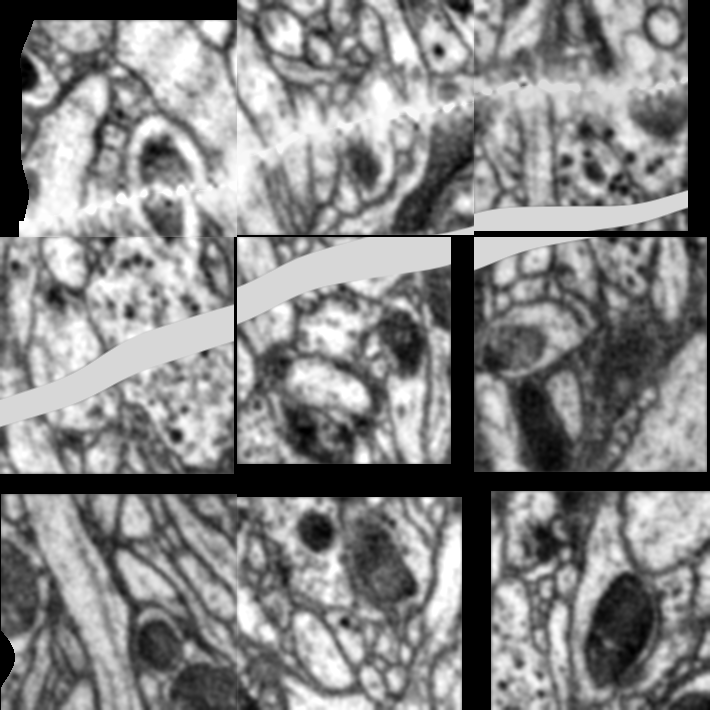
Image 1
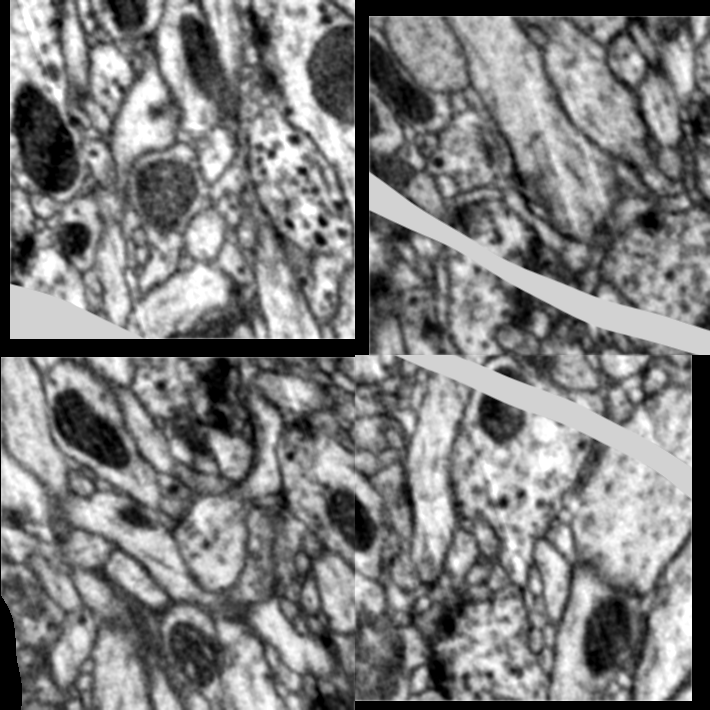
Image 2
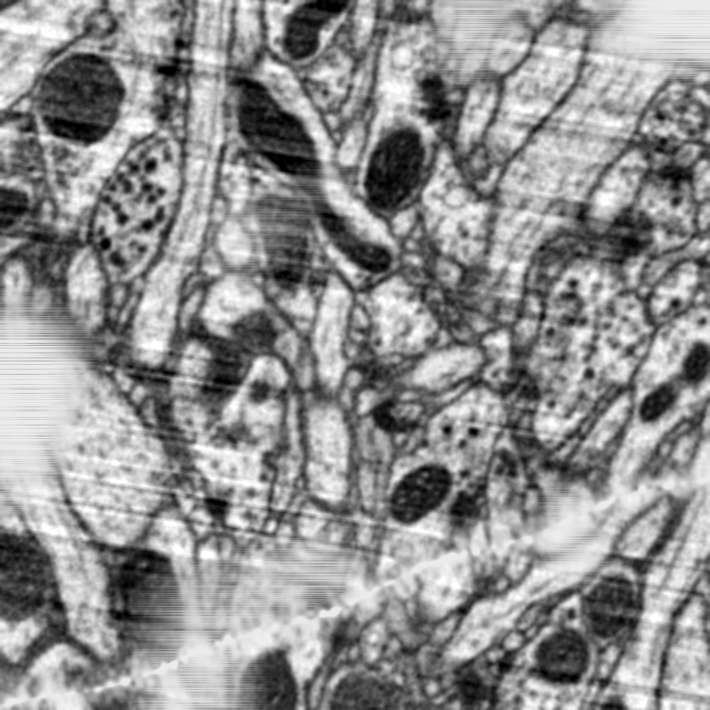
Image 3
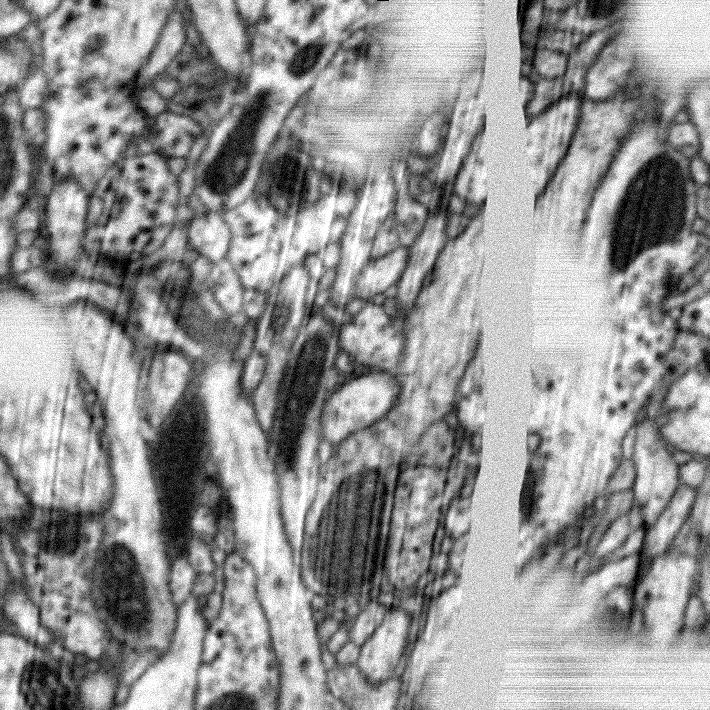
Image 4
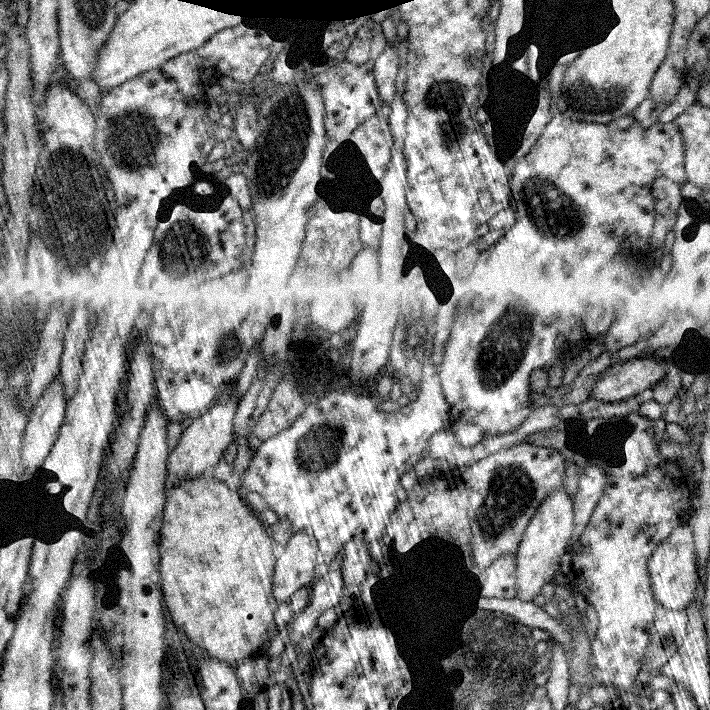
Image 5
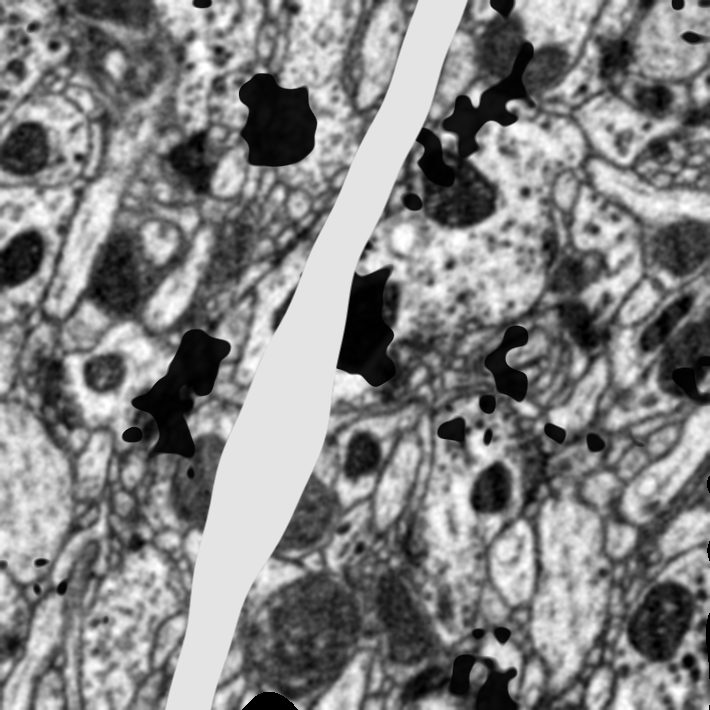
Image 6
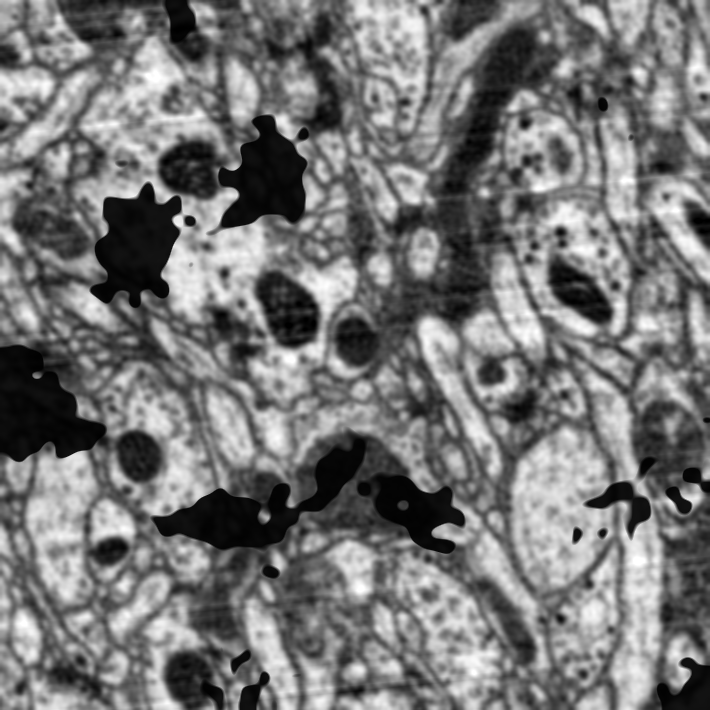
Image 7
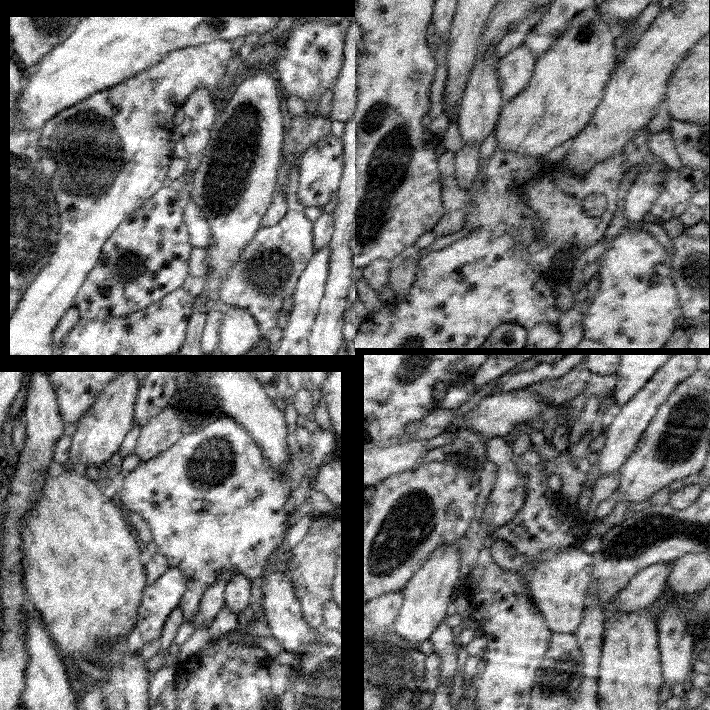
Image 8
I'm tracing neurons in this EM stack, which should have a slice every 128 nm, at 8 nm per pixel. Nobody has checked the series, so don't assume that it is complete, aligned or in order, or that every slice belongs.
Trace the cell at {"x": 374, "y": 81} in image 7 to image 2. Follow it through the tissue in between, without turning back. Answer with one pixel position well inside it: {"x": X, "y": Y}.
{"x": 110, "y": 78}

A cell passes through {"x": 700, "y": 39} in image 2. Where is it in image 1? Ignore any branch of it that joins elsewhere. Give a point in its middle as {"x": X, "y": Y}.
{"x": 338, "y": 14}

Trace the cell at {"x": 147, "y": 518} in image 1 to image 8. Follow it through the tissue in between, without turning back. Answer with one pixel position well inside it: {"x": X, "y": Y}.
{"x": 676, "y": 443}

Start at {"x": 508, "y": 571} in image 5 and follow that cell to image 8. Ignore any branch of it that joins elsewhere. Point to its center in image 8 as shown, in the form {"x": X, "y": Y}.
{"x": 383, "y": 611}

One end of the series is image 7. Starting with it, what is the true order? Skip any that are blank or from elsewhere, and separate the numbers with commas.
7, 6, 5, 8, 2, 3, 1, 4

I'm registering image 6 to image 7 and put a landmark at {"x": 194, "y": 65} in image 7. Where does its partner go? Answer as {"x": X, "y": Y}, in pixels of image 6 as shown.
{"x": 450, "y": 93}

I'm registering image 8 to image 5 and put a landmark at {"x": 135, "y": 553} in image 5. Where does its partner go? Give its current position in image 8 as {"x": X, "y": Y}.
{"x": 9, "y": 564}

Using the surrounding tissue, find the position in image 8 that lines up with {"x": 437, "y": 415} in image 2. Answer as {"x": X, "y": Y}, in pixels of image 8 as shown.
{"x": 280, "y": 462}

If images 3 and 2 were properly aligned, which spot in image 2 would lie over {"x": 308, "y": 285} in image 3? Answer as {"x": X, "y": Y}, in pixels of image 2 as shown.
{"x": 135, "y": 263}

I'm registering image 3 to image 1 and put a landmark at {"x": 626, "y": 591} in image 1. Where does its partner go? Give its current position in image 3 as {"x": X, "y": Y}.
{"x": 142, "y": 547}

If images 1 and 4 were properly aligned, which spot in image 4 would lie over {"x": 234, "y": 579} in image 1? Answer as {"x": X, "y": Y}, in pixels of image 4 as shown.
{"x": 536, "y": 567}

